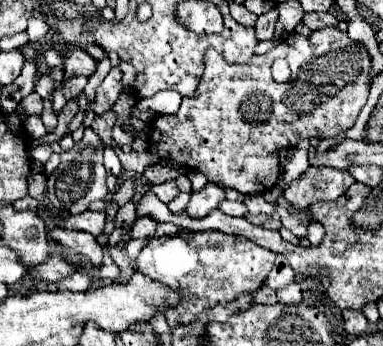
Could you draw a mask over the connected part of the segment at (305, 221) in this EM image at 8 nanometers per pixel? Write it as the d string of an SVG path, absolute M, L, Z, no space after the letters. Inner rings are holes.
M277 206L277 212L279 212L281 222L283 222L285 228L289 228L297 238L307 238L307 226L311 222L315 222L315 218L313 218L313 214L309 210L301 212L301 214L291 214L283 206Z

